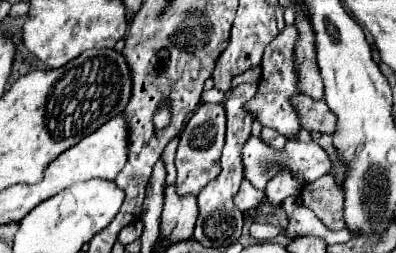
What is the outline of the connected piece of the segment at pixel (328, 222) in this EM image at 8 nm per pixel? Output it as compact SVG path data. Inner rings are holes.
M330 175L316 179L302 187L302 203L316 213L316 217L330 230L344 229L344 195Z

